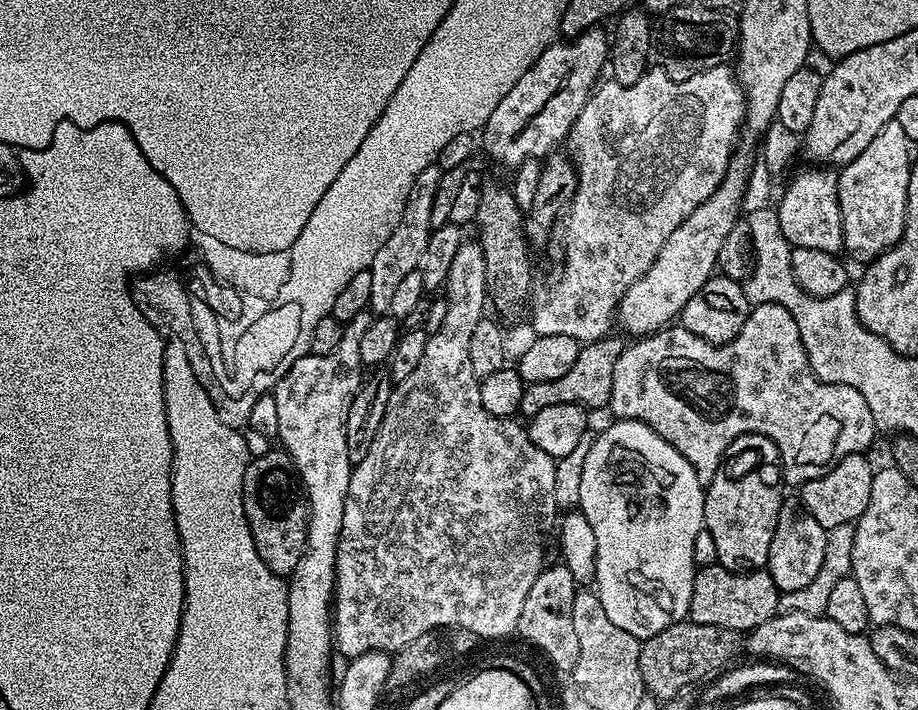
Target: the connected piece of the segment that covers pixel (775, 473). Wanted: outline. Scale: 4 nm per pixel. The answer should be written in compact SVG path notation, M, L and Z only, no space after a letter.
M740 436L732 443L731 451L740 453L733 460L725 459L718 474L714 474L714 482L706 485L704 526L718 545L717 564L731 572L755 572L768 563L780 517L782 469L773 459L776 456L774 442L765 436Z

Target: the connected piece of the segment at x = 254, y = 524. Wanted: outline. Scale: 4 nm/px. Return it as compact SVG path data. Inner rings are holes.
M270 450L249 459L242 482L242 502L254 546L262 562L266 562L266 566L276 576L291 576L306 546L308 501L304 498L304 489L296 475L296 467L287 452Z

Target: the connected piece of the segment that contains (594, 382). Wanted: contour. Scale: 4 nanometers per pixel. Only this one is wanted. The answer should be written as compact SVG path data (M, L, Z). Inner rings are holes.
M609 334L602 340L594 340L583 345L574 361L574 366L562 374L562 378L553 378L551 382L534 382L525 387L520 402L519 415L531 418L546 410L546 406L562 406L563 404L583 404L585 409L609 407L611 398L611 382L614 380L614 364L625 350L625 341L620 341L615 334Z

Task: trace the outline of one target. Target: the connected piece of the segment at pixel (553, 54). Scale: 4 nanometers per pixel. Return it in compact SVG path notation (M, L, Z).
M600 26L588 28L580 36L552 43L538 58L538 62L534 62L534 66L530 66L530 70L526 70L526 74L522 74L518 82L514 82L514 90L510 90L510 94L506 94L502 102L498 102L498 110L490 114L490 118L482 129L484 148L488 151L490 159L505 164L508 170L514 170L522 162L540 160L555 153L559 149L556 147L559 144L561 147L565 143L568 131L574 126L582 106L586 106L588 97L592 95L601 79L600 71L603 68L605 71L609 63L610 36L609 33L604 33L604 30Z

